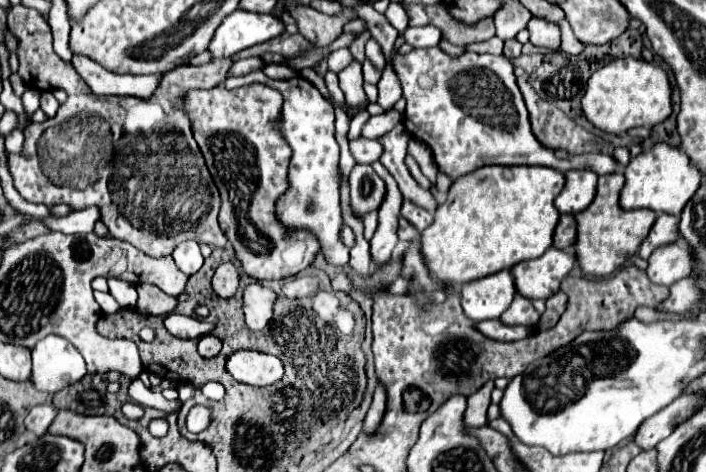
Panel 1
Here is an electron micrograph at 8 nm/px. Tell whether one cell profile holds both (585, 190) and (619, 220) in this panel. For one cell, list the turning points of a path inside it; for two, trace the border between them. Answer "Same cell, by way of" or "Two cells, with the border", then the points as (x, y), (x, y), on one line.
Two cells, with the border (574, 215), (580, 213), (580, 211), (583, 211), (594, 200), (594, 197), (596, 196), (597, 180), (599, 179), (599, 176)

